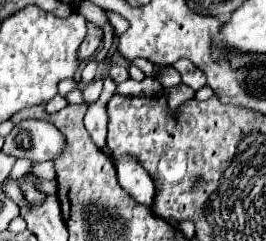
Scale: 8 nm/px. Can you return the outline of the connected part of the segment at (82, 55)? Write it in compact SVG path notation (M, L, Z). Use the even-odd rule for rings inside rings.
M87 22L87 36L79 46L79 62L89 60L97 52L97 48L101 46L101 40L103 40L103 30L99 26Z

